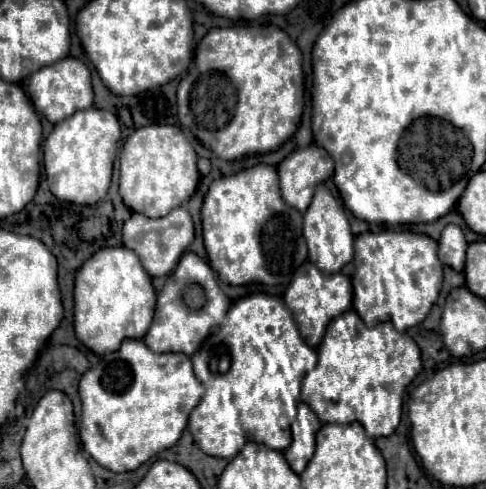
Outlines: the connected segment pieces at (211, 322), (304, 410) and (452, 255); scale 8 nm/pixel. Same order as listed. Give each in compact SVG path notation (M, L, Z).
M185 253L157 297L155 317L143 341L155 353L193 355L211 329L223 325L229 305L231 301L219 289L213 269L199 255Z
M299 403L297 419L293 423L293 443L283 451L293 473L303 473L315 453L315 435L321 427L319 417L309 409L309 405Z
M447 225L439 239L439 261L453 271L463 271L467 241L457 225Z

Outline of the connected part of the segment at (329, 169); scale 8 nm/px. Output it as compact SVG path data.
M319 145L295 149L277 165L285 203L299 213L305 213L313 199L315 187L327 181L333 175L333 169L333 157Z

